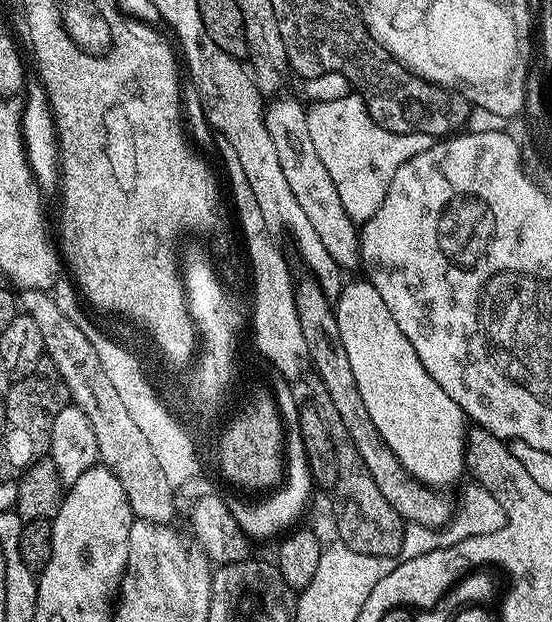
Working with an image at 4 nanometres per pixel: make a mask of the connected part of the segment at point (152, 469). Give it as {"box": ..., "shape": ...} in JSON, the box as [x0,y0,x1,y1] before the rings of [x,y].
{"box":[20,289,175,525],"shape":[[[21,289],[20,308],[25,315],[35,320],[36,326],[40,326],[40,335],[44,337],[46,347],[45,359],[58,371],[60,378],[64,378],[64,386],[72,403],[88,414],[88,422],[92,422],[92,434],[96,434],[98,459],[116,474],[116,478],[120,478],[120,486],[124,486],[124,494],[128,494],[128,506],[132,506],[135,517],[151,520],[154,524],[173,525],[175,485],[164,478],[164,470],[152,451],[148,437],[129,416],[120,394],[116,394],[108,374],[104,374],[100,354],[96,354],[92,342],[80,326],[56,306],[49,291]]]}

